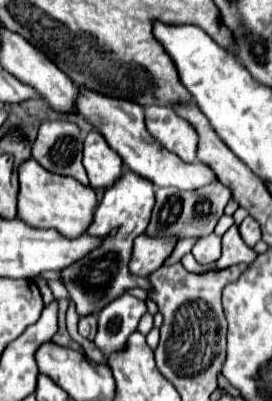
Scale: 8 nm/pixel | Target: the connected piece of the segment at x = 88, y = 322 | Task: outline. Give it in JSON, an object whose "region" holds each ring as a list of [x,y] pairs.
{"region":[[[89,315],[89,317],[81,317],[79,319],[79,333],[87,339],[93,339],[95,337],[95,331],[97,331],[97,317],[95,315]]]}

